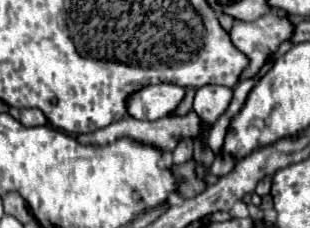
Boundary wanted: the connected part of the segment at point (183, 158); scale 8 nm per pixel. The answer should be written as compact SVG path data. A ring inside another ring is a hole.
M183 138L179 146L173 150L173 164L183 164L193 158L193 138Z

